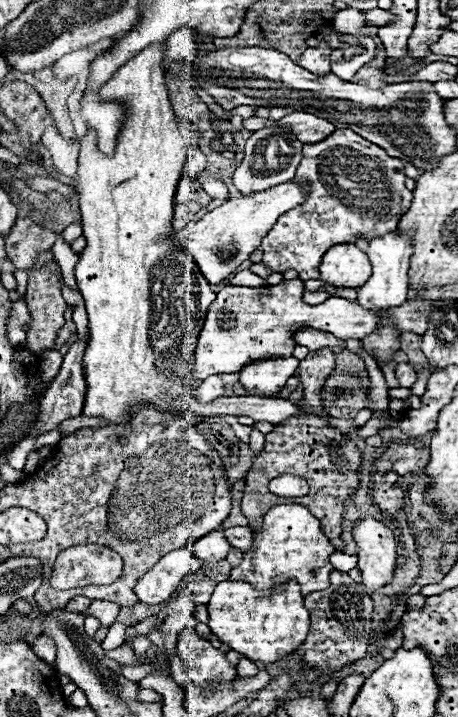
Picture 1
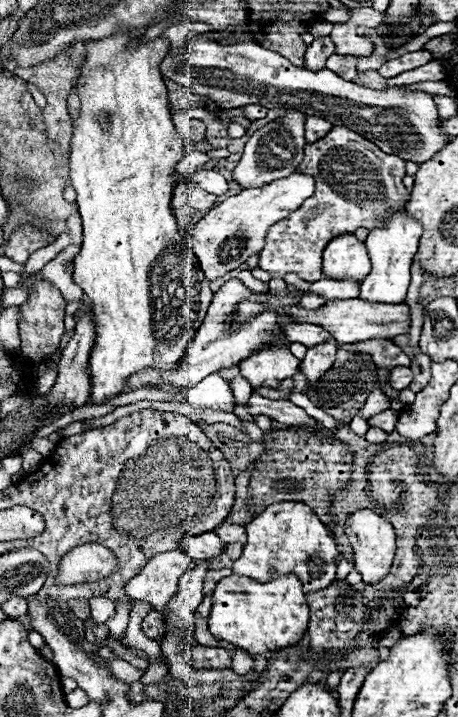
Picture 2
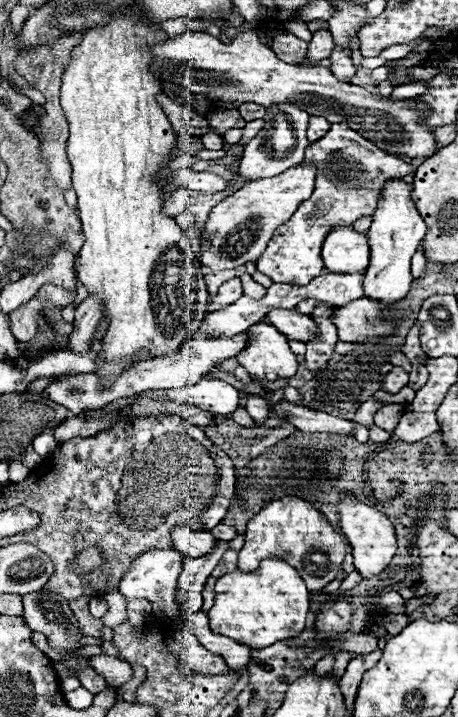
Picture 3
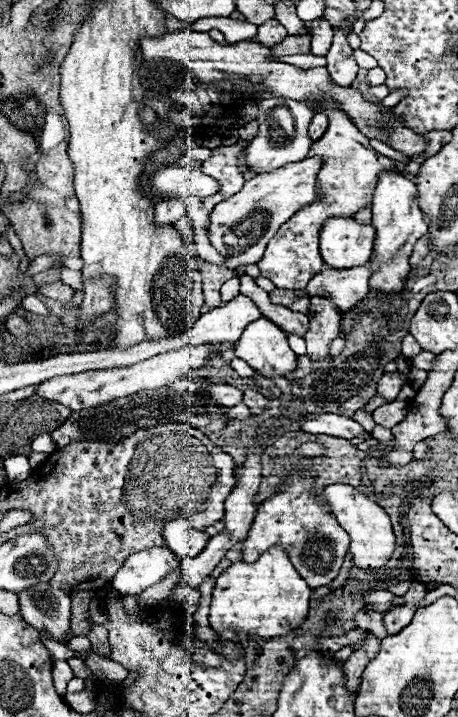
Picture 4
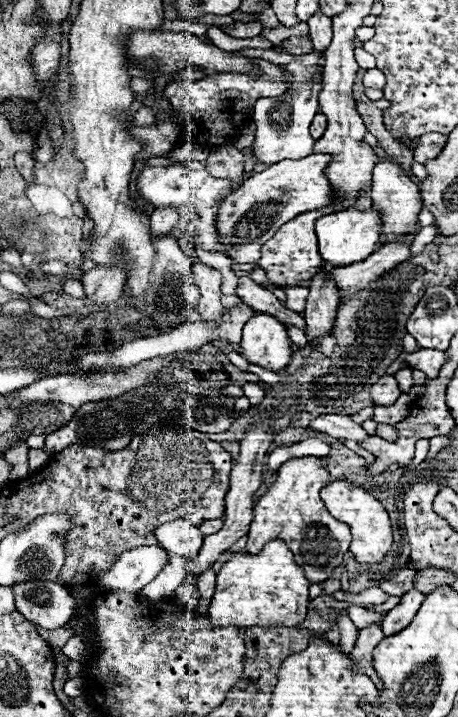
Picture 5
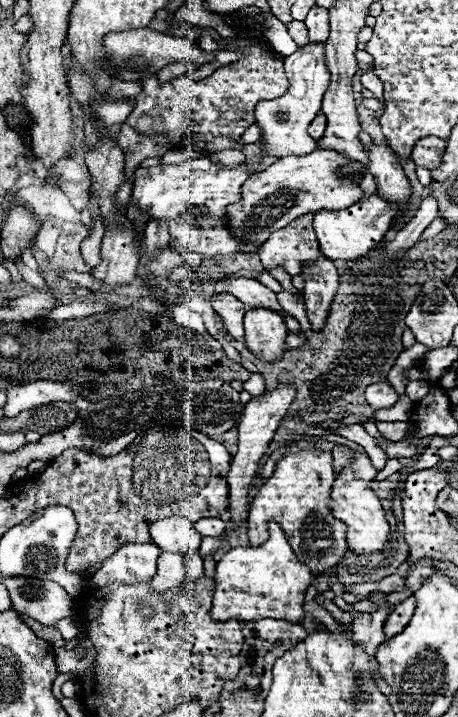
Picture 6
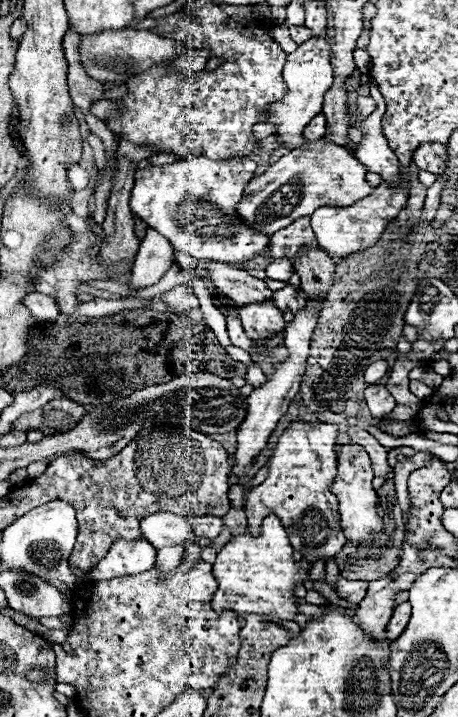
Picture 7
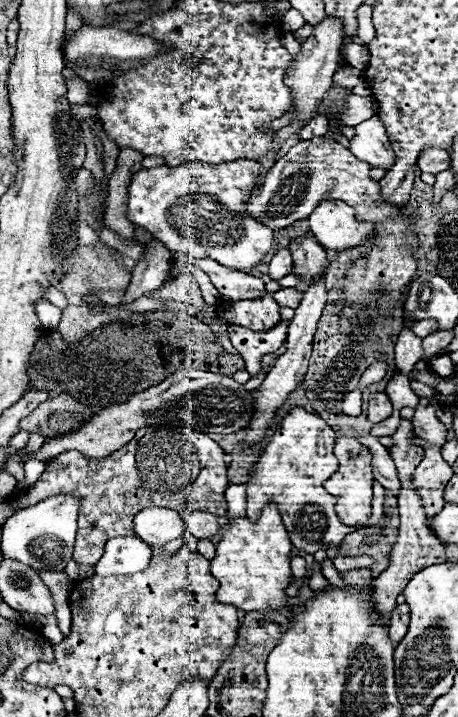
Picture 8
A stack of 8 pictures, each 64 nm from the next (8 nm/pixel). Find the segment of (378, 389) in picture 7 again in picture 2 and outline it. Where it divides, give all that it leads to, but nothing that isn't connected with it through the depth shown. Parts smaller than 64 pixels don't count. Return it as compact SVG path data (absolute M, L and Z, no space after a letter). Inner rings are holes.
M396 366L396 368L392 370L390 386L392 386L394 390L404 390L404 388L410 386L412 380L414 380L414 374L412 374L412 370L410 370L408 366Z

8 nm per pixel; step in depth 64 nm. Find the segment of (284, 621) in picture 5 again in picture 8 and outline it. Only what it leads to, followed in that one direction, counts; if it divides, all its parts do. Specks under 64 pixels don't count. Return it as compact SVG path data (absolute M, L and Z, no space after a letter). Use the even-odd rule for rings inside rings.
M268 504L256 524L252 524L248 518L232 520L216 546L214 560L210 562L210 572L220 582L216 602L232 604L244 612L280 612L280 608L290 610L292 606L284 594L292 580L290 552L292 544L276 504Z

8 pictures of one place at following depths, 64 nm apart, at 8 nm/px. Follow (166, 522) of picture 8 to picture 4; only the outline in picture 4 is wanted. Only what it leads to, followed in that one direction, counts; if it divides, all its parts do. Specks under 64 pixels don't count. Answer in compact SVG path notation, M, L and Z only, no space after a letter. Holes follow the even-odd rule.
M178 518L178 520L172 520L164 526L164 532L162 532L164 540L166 540L166 546L182 560L182 556L198 556L210 536L206 532L200 532L200 530L194 530L188 520L184 518Z

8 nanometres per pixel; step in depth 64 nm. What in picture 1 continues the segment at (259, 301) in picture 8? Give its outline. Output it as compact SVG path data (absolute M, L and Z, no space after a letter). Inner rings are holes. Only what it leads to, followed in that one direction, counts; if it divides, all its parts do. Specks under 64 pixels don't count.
M272 358L248 364L240 372L240 384L246 388L248 396L268 396L274 398L284 388L286 380L294 376L298 368L296 358Z

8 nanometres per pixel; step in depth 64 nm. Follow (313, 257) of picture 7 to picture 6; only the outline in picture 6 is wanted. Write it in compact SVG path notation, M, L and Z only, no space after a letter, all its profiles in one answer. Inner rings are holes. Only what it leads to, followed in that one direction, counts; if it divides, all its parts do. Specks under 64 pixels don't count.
M324 256L310 262L304 268L304 272L306 272L302 274L302 278L306 280L304 304L308 320L312 324L312 330L322 330L326 324L326 316L330 312L330 304L338 292L340 276L334 262Z

